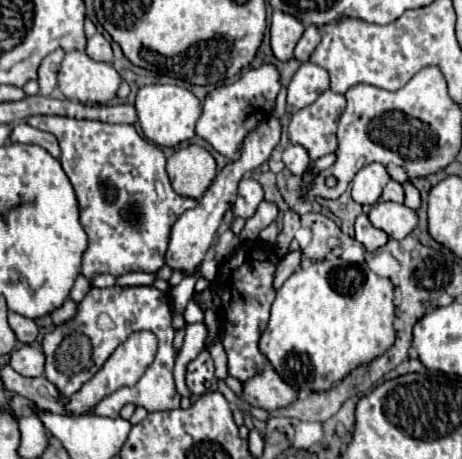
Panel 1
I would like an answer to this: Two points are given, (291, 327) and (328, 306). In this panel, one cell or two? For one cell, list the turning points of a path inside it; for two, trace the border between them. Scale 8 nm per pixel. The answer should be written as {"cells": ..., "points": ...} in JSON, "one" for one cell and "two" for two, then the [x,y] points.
{"cells":"one","points":[[312,325]]}

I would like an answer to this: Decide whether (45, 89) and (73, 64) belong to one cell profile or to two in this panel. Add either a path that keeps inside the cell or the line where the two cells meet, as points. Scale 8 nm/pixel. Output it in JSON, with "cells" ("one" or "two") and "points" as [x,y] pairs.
{"cells":"two","points":[[59,94],[58,73],[65,53]]}

